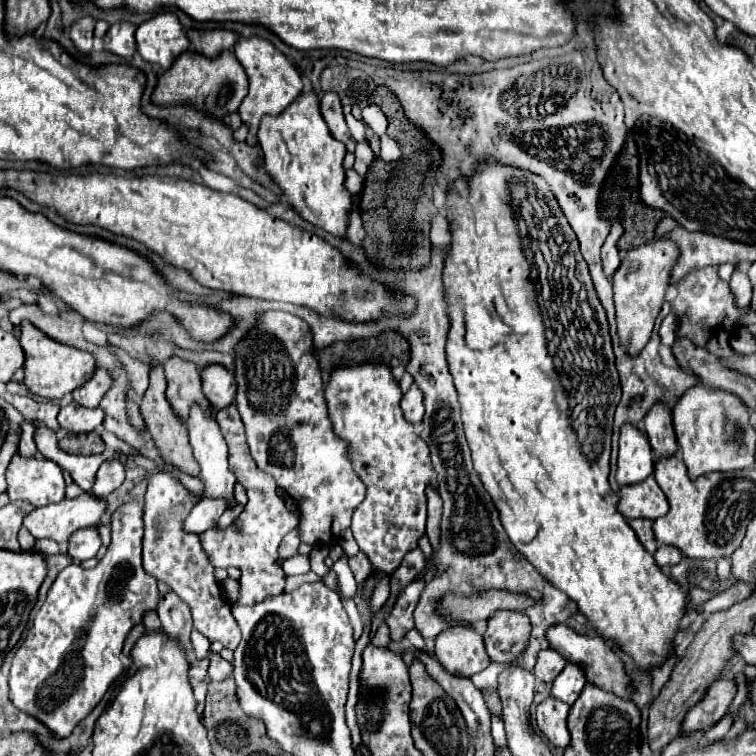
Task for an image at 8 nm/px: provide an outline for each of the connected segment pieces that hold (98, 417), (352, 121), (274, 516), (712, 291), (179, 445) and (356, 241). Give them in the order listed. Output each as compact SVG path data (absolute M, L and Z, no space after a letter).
M71 401L69 405L65 405L59 411L59 425L63 429L67 429L69 433L87 433L97 429L99 425L103 425L103 409L95 407L95 409L87 409L81 405L75 405L75 401Z
M345 115L345 121L347 121L347 127L349 127L353 139L359 141L359 143L363 143L365 141L365 125L363 125L363 121L355 119L353 115Z
M229 405L227 409L221 409L215 413L217 423L223 431L223 437L229 445L229 465L235 473L237 481L247 489L249 503L245 505L243 513L225 529L207 529L207 533L201 535L201 545L209 557L209 561L215 567L223 567L223 563L235 565L241 571L241 605L251 605L263 601L267 595L279 595L285 589L285 573L281 565L277 565L277 545L281 543L283 535L297 527L299 519L285 507L283 499L277 495L277 483L269 473L263 473L247 449L245 441L245 427L241 421L241 415L235 405Z
M705 267L691 271L677 287L677 299L671 303L675 315L679 317L679 329L677 337L689 337L693 343L705 341L705 347L719 355L719 357L729 357L735 351L729 345L729 337L737 321L747 313L747 309L737 309L733 303L733 295L729 289L729 283L721 281L717 275L717 267Z
M151 365L151 371L149 371L149 387L141 399L141 415L145 419L145 423L149 425L151 429L151 435L163 455L163 459L167 463L173 463L175 467L179 467L181 471L197 477L199 475L199 463L195 461L193 457L193 449L189 445L189 437L187 437L187 425L181 417L175 415L175 411L171 411L171 405L167 401L167 395L165 395L165 389L167 389L167 379L165 379L165 371L163 371L163 365Z
M357 209L351 211L349 221L351 221L351 223L349 223L349 227L347 227L347 239L349 239L353 245L361 247L363 237L365 237L365 231L363 231L363 227L361 227L361 217L359 217L359 211L357 211Z

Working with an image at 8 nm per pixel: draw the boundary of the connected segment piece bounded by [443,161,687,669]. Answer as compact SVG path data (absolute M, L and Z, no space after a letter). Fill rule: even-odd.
M483 161L477 163L475 173L465 177L465 183L469 187L469 195L461 197L453 189L447 191L447 221L451 231L451 247L445 257L445 269L443 269L443 287L447 289L447 315L451 321L449 333L447 333L447 363L449 371L453 375L453 383L459 395L461 405L461 419L465 427L465 437L471 447L473 455L473 467L479 473L479 479L487 493L491 495L501 523L511 539L511 543L525 555L525 559L543 575L549 583L559 587L569 595L571 601L577 603L579 611L589 619L591 625L599 629L603 637L611 637L619 643L621 649L625 649L635 663L641 669L653 669L661 663L663 657L673 655L673 639L679 631L681 619L687 613L685 597L687 591L671 581L661 567L657 567L655 559L639 545L639 539L635 537L635 531L629 527L625 517L617 511L619 495L611 491L609 487L609 457L611 457L611 427L613 427L613 413L621 399L621 383L615 367L615 353L611 345L609 335L609 323L605 309L595 293L589 267L579 251L579 241L575 237L575 231L563 217L563 211L559 209L559 203L555 201L555 195L551 193L551 187L543 177L515 169L511 165L499 165L497 161Z

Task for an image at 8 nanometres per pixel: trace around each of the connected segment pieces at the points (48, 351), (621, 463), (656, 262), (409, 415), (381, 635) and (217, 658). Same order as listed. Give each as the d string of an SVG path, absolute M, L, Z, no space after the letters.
M27 319L21 323L21 345L25 351L25 385L39 397L61 399L63 395L87 383L91 379L91 373L95 373L97 369L97 361L89 351L81 351L47 337Z
M623 425L619 439L617 483L633 485L653 473L653 453L647 445L647 435L635 425Z
M657 239L649 245L641 245L637 249L627 251L619 269L611 277L617 309L617 331L621 345L629 355L637 355L651 339L655 319L661 311L667 287L671 283L671 269L677 263L679 255L681 251L677 243L673 243L671 239Z
M413 383L409 387L407 393L403 393L403 399L401 399L401 409L405 413L405 419L411 421L413 425L419 425L421 419L423 419L423 393L419 393L419 387Z
M379 625L375 635L371 635L371 643L377 647L389 647L391 645L391 637L389 637L389 629L387 625Z
M219 653L217 655L211 655L211 665L209 665L209 679L215 679L215 681L223 681L227 677L231 677L233 673L233 665L227 663Z

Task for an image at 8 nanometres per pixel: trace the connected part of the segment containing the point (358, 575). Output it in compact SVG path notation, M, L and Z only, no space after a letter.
M362 551L350 557L348 562L358 584L363 583L371 575L372 565Z

